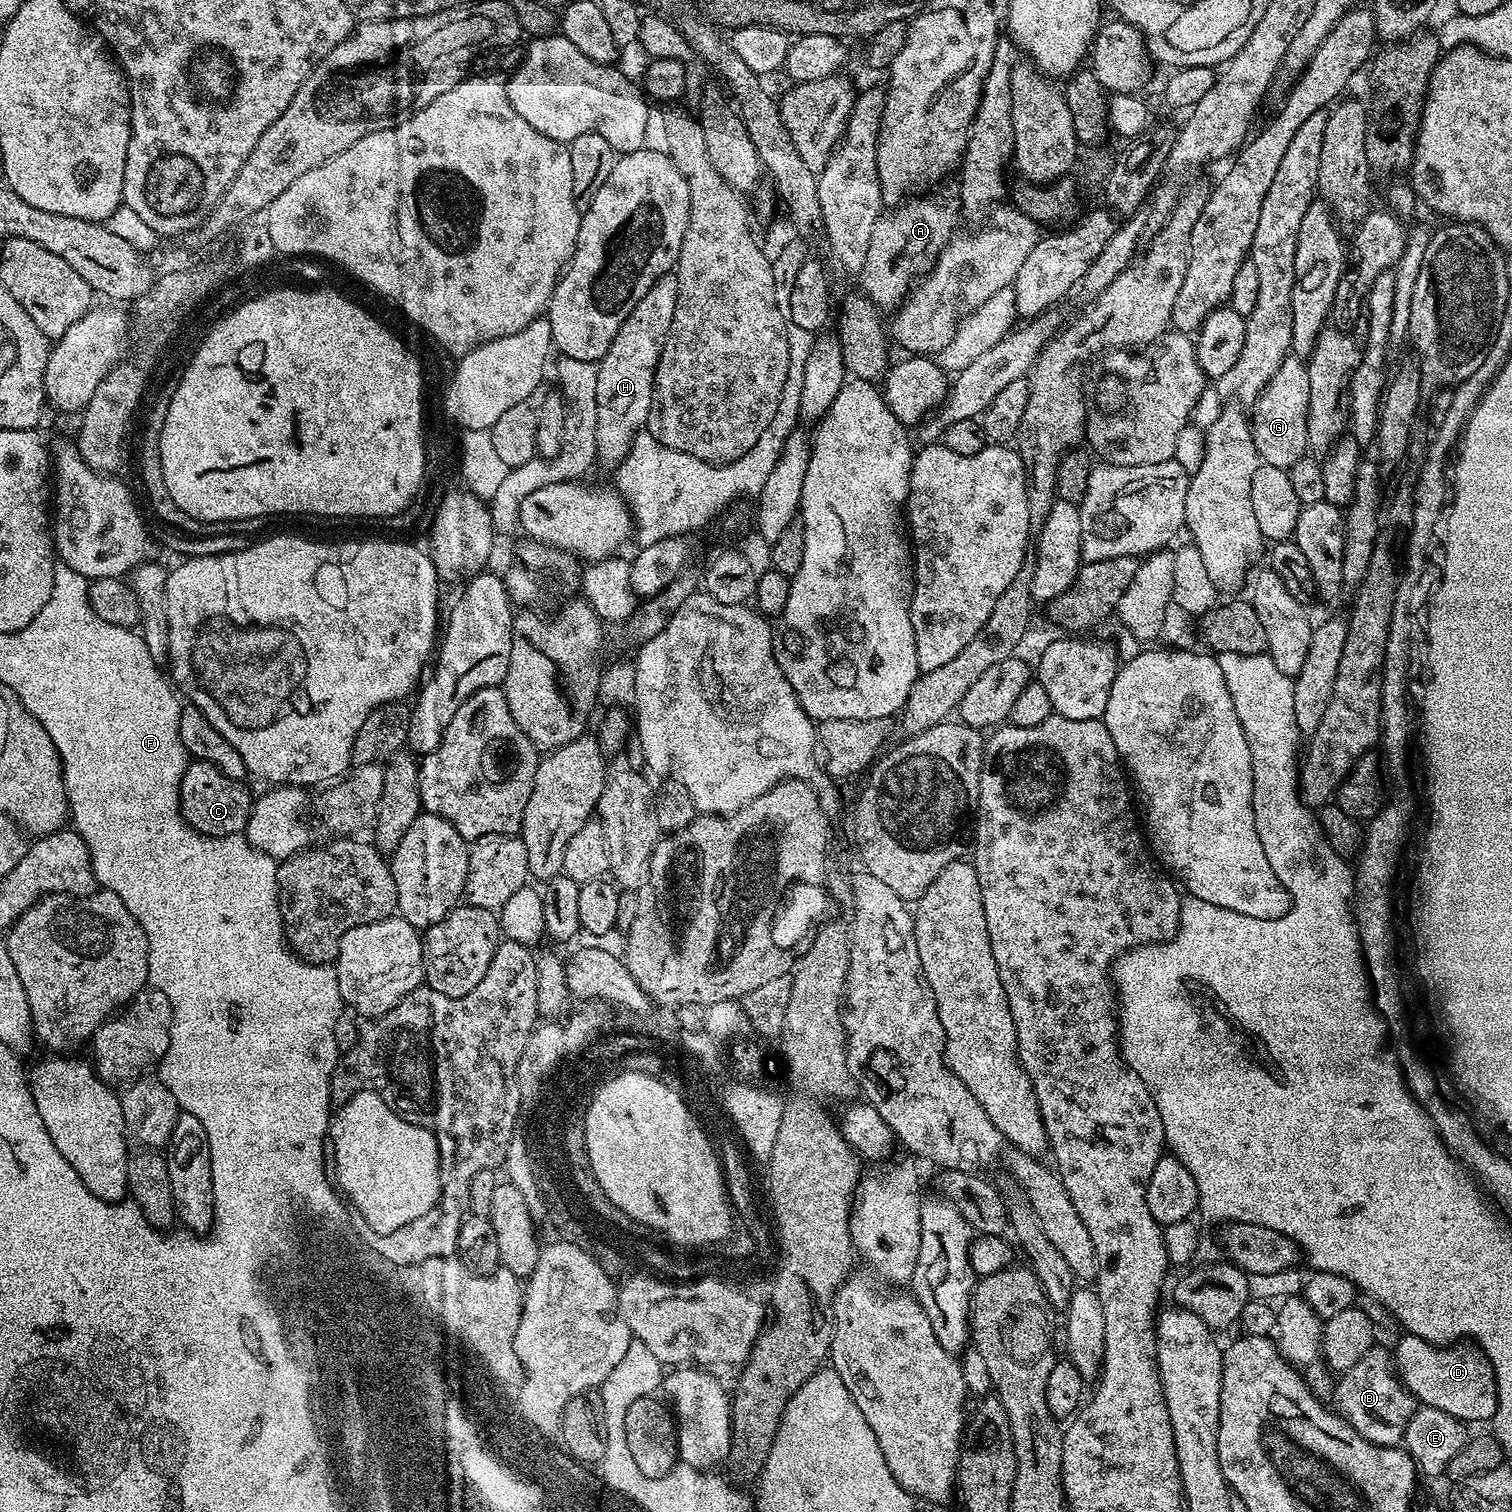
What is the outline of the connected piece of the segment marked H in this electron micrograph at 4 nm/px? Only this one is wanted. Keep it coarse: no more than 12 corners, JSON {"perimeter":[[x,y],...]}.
{"perimeter":[[659,276],[596,364],[596,460],[645,431],[678,306]]}

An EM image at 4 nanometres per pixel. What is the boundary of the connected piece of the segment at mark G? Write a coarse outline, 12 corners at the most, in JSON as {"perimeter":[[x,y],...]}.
{"perimeter":[[1289,354],[1251,405],[1256,455],[1289,470],[1309,451],[1310,374]]}

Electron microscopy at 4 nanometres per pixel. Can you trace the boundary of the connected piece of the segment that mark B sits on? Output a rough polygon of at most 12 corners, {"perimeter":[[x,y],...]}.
{"perimeter":[[1374,1346],[1336,1381],[1335,1411],[1384,1448],[1418,1401]]}

